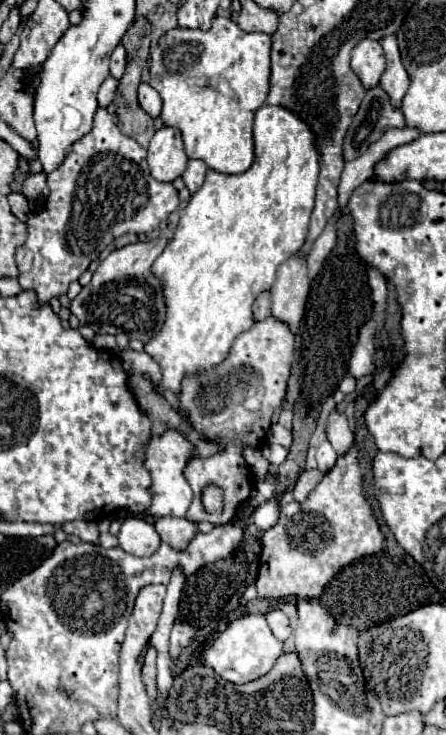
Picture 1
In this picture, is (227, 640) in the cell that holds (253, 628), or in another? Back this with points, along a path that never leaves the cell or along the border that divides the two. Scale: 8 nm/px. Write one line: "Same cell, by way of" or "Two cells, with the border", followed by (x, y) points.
Same cell, by way of (240, 636)

